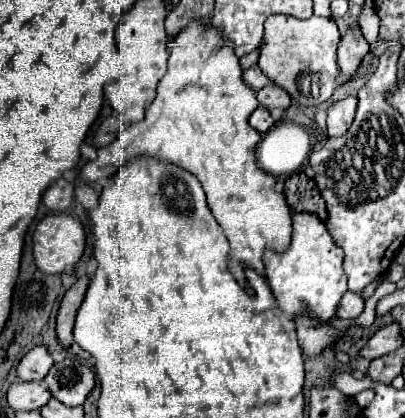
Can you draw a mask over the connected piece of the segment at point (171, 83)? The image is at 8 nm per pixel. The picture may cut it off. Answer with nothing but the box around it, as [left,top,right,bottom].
[82,22,292,292]

